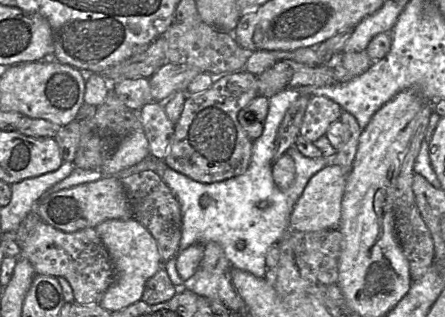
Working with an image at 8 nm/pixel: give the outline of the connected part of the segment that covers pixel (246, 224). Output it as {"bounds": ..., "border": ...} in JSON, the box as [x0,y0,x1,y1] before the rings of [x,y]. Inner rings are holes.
{"bounds":[162,89,332,278],"border":[[[285,89],[269,99],[268,113],[263,132],[252,145],[252,154],[248,168],[238,176],[227,180],[201,183],[165,164],[162,166],[162,178],[175,193],[183,217],[183,250],[194,243],[218,243],[232,267],[262,278],[267,272],[266,255],[268,250],[289,230],[289,218],[294,205],[304,191],[310,178],[319,170],[332,163],[331,157],[307,158],[294,146],[286,153],[290,155],[295,165],[295,178],[292,185],[286,189],[279,189],[272,177],[274,163],[275,141],[279,126],[286,111],[299,98],[298,89]],[[268,201],[269,206],[260,209],[258,203]]]}

